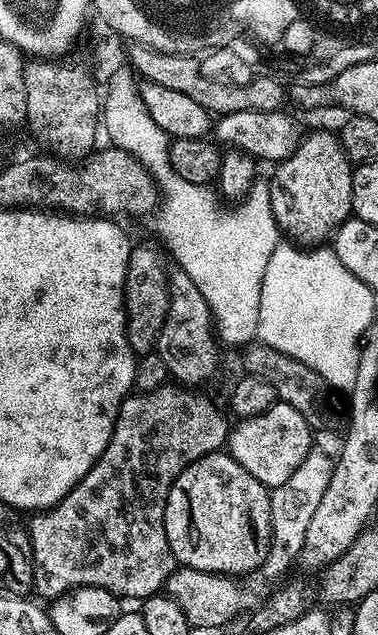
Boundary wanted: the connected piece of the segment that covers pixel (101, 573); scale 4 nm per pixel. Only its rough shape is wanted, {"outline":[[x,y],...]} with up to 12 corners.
{"outline":[[166,383],[27,521],[33,587],[164,590],[167,495],[230,418]]}

